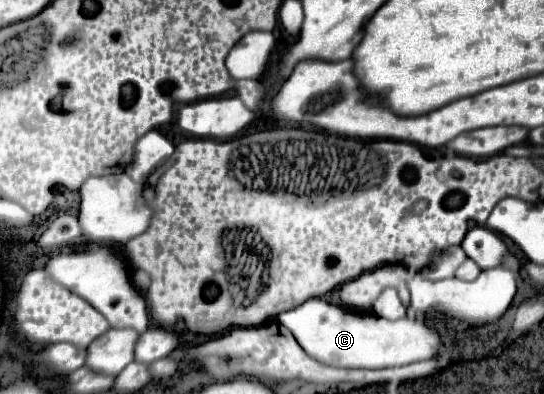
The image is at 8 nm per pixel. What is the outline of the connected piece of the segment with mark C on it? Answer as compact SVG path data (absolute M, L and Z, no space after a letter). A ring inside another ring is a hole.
M319 298L307 300L305 304L291 308L279 316L279 322L291 330L299 346L315 360L331 366L341 368L393 368L393 366L407 366L421 360L431 360L441 352L441 334L435 326L427 326L421 320L401 318L401 320L387 320L375 314L361 314L361 312L349 312L347 308L327 304Z

